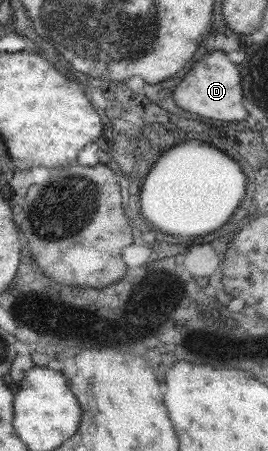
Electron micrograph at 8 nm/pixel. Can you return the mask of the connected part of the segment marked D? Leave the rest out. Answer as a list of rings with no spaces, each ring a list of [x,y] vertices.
[[[221,50],[205,54],[195,67],[187,72],[185,79],[177,85],[173,93],[173,101],[177,107],[209,117],[209,119],[225,119],[225,121],[243,121],[247,117],[247,111],[241,105],[244,95],[241,87],[239,67],[227,61],[227,57]]]

